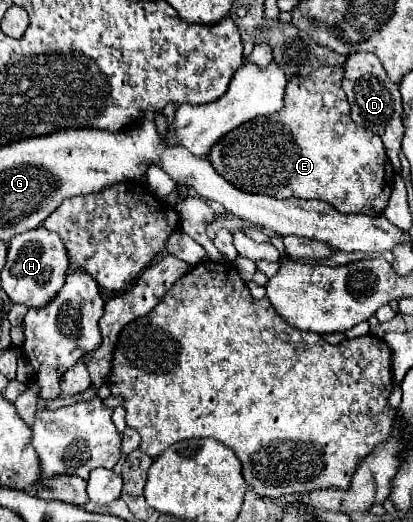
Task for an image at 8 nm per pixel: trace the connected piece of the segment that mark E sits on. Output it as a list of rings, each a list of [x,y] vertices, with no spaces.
[[[321,67],[307,77],[291,77],[285,87],[285,107],[279,113],[251,119],[229,131],[213,145],[209,153],[211,165],[223,179],[247,193],[265,193],[277,199],[321,199],[341,213],[381,215],[393,189],[393,167],[385,155],[381,137],[351,121],[349,103],[341,89],[341,77],[343,67]]]

